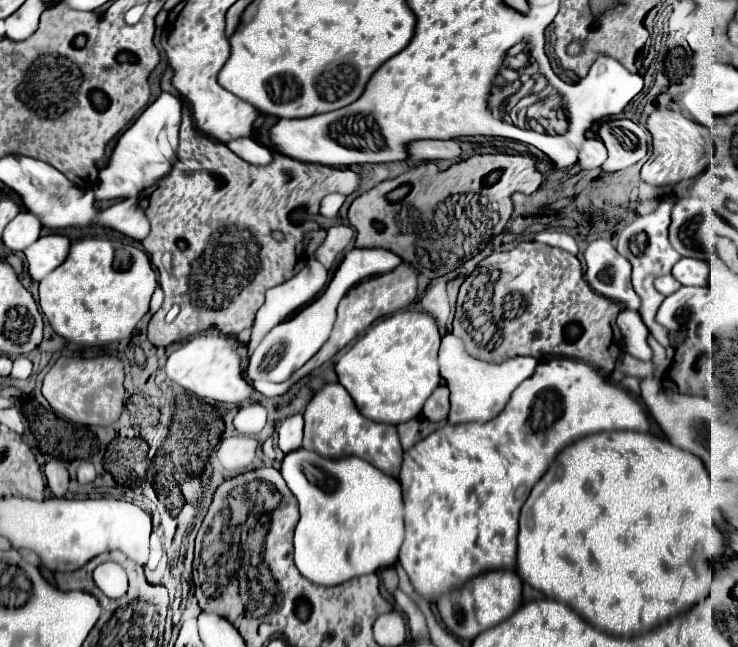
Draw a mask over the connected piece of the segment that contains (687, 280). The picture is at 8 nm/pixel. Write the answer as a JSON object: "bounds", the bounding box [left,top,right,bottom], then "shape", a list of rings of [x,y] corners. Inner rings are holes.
{"bounds":[672,257,708,285],"shape":[[[682,257],[682,259],[674,265],[672,275],[674,275],[682,285],[706,285],[708,267],[706,267],[706,261]]]}

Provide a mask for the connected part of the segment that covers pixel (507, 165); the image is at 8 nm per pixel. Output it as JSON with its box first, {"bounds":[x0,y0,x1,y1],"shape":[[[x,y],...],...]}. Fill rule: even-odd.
{"bounds":[348,155,542,279],"shape":[[[476,155],[445,171],[440,171],[433,162],[422,162],[416,167],[420,167],[418,171],[424,175],[424,183],[420,181],[422,177],[418,177],[416,191],[412,191],[418,197],[398,197],[398,183],[402,183],[400,175],[394,181],[396,185],[390,185],[392,181],[384,181],[356,197],[348,209],[348,219],[358,231],[356,247],[384,247],[394,251],[428,279],[446,275],[460,267],[480,251],[480,243],[484,249],[484,219],[498,217],[498,223],[504,227],[514,209],[512,195],[518,191],[532,195],[542,183],[542,175],[536,171],[536,165],[528,155]],[[492,171],[502,171],[502,177],[498,183],[488,185],[486,175]],[[426,183],[430,183],[430,187],[424,187]],[[480,195],[488,197],[488,205],[482,207],[482,215]]]}

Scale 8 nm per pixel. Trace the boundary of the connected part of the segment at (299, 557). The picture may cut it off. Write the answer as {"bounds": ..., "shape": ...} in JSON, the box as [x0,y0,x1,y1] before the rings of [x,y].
{"bounds":[280,449,404,587],"shape":[[[306,449],[288,453],[280,473],[300,503],[294,563],[306,579],[330,587],[396,563],[404,541],[404,503],[398,479],[358,457],[326,459]]]}

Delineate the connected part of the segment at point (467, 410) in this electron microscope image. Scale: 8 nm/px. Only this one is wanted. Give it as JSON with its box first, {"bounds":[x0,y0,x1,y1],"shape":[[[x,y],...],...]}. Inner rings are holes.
{"bounds":[438,333,538,425],"shape":[[[452,333],[442,337],[438,363],[440,363],[440,375],[450,389],[450,403],[452,403],[452,409],[448,415],[450,425],[468,423],[468,421],[486,423],[486,421],[494,419],[506,407],[514,389],[524,379],[528,379],[538,365],[538,361],[534,357],[514,357],[504,363],[486,363],[480,359],[474,359],[466,353],[464,343],[458,337],[454,337]]]}

